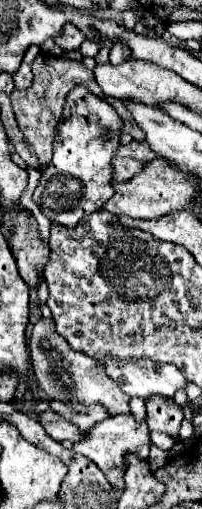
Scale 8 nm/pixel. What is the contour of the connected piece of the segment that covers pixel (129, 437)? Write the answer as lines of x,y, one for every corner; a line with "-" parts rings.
118,414
118,416
110,416
102,422
98,422
90,434
86,434
82,440
74,442
74,452
90,458
108,478
108,482
116,488
116,490
124,490
124,472
128,468
126,458
128,454
134,454
141,459
148,459
150,454
150,430
144,424
136,424
132,414

